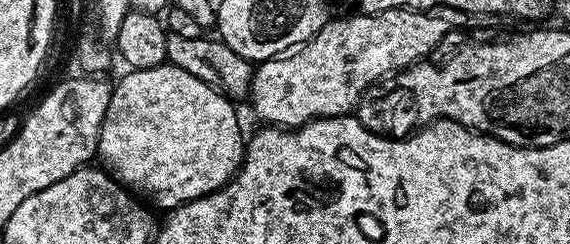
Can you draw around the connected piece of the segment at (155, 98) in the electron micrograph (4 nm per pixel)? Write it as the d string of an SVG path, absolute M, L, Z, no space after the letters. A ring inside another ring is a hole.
M164 64L144 70L132 69L119 83L117 81L114 83L109 108L105 112L105 120L101 124L101 132L99 133L98 157L100 159L103 157L104 163L102 162L102 165L120 186L128 191L137 192L140 199L146 200L152 207L160 206L163 212L176 210L181 204L204 198L205 195L212 194L214 190L220 190L239 171L239 165L243 163L245 134L239 131L239 118L231 106L234 106L232 99L228 98L226 94L219 93L214 86L205 85L201 80L197 80L197 76L189 76L189 72L176 66Z

